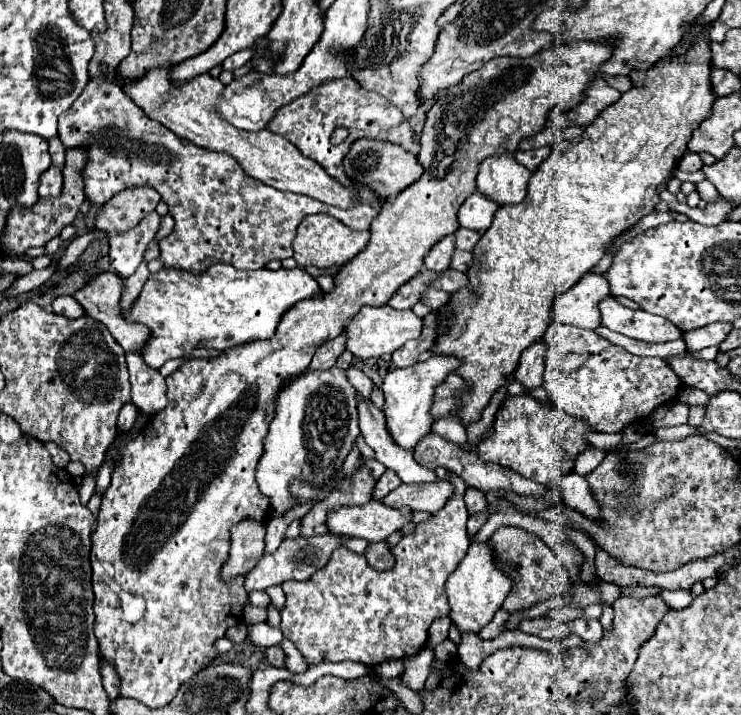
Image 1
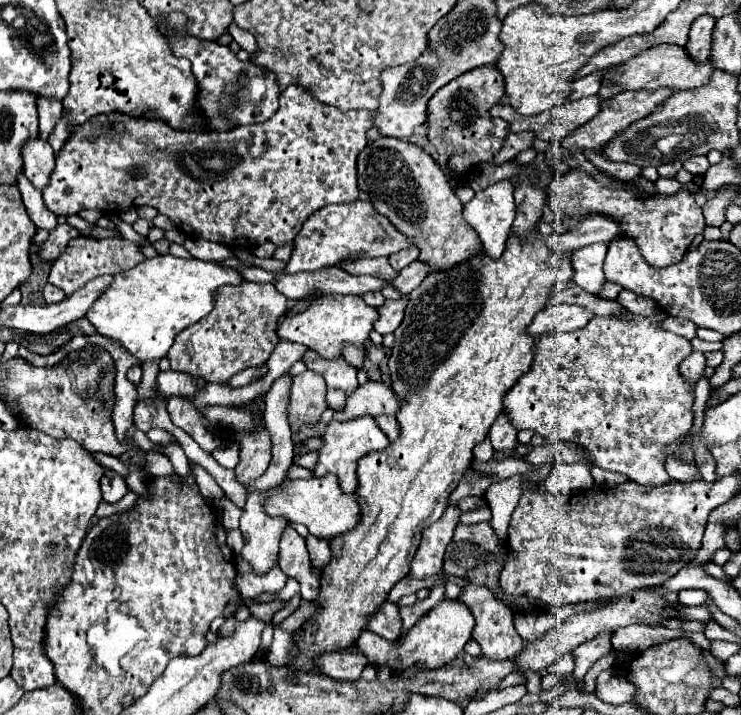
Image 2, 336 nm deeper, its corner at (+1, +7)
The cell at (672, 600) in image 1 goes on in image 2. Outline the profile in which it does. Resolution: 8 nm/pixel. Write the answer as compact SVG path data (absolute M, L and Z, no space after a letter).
M681 590L677 592L679 604L683 606L699 606L705 602L705 592L703 590Z

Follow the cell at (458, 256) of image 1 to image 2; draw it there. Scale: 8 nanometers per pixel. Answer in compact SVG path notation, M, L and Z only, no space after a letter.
M415 260L413 264L409 264L407 268L403 268L403 270L399 272L399 276L393 280L393 286L395 286L401 294L409 294L411 290L415 290L415 288L431 274L429 268L431 268L431 266L429 266L427 262Z

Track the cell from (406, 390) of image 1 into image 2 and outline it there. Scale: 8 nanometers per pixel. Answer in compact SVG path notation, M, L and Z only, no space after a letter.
M359 416L359 418L343 420L343 422L333 420L333 424L327 426L327 432L323 434L323 440L325 440L325 446L319 452L319 462L313 470L313 474L315 476L325 476L325 474L333 472L339 478L339 484L347 492L357 490L357 460L361 460L369 452L381 452L381 450L389 448L389 444L391 444L387 434L383 434L383 430L377 426L373 416Z

